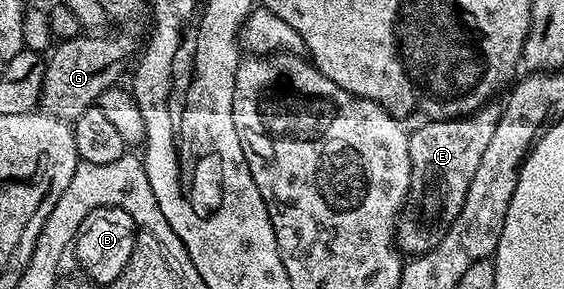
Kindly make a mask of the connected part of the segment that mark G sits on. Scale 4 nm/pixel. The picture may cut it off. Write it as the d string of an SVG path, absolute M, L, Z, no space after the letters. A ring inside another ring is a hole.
M82 34L60 41L48 53L39 101L44 111L61 120L75 121L83 110L94 107L100 101L97 99L120 78L133 52L133 44L125 36L101 35L105 34Z

